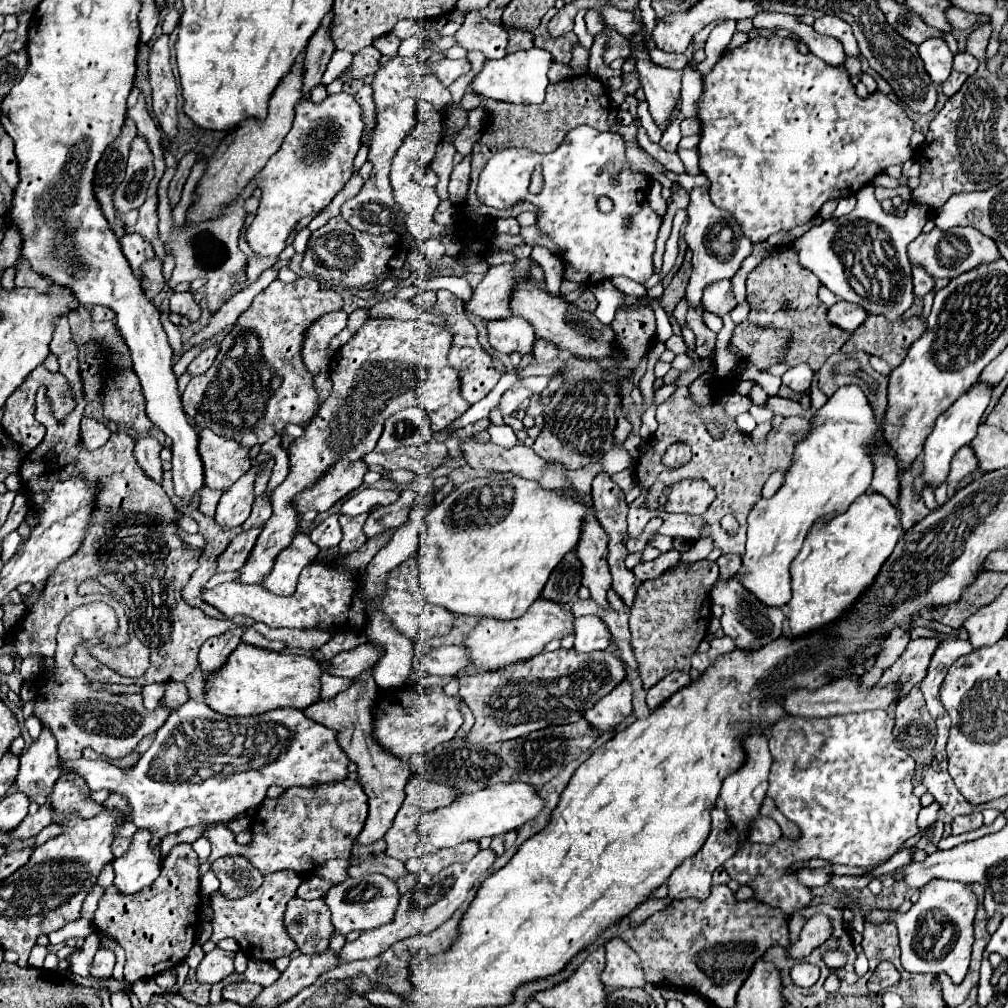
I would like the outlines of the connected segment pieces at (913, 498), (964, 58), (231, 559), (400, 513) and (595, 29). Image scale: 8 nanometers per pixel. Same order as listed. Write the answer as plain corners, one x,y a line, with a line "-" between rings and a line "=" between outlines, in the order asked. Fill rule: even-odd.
905,470
901,472
901,498
899,498
899,516
901,516
901,526
907,532
913,528
917,522
921,522
927,514
929,508
919,502
919,494
913,490
913,472
=
959,52
959,54
955,56
953,70
959,70
959,72
965,72
965,74
971,76
971,74
977,70
977,66
979,66
979,60
977,60
975,56
965,54
965,52
=
251,528
249,532
239,532
237,538
229,544
229,548
217,558
217,570
219,572
239,570
245,564
251,548
255,546
255,540
259,536
259,530
261,528
=
405,488
397,502
371,512
367,522
365,522
365,528
363,528
365,536
371,540
371,538
375,538
375,536
379,536
379,534
383,534
387,530
399,528
407,520
409,512
411,512
411,508
415,504
415,498
417,498
417,494
411,488
=
593,9
587,11
585,22
589,33
593,36
601,33
606,27
601,14

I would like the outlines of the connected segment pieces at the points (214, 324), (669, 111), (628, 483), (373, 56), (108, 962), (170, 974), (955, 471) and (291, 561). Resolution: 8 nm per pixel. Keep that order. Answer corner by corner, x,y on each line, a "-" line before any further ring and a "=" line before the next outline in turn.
274,267
268,268
265,270
259,278
249,285
245,290
238,292
225,304
211,316
211,320
209,320
209,324
201,330
201,332
197,332
195,336
191,336
185,344
183,344
183,348
181,348
181,352
179,354
173,354
173,366
179,362
179,358
187,352
187,350
191,350
191,348
195,348
195,346
203,346
207,340
211,340
215,334
219,334
219,332
223,332
225,328
229,328
229,326
233,326
239,318
239,314
242,314
250,305
253,299
259,292
264,290
271,282
278,278
278,270
=
641,34
631,38
631,46
633,46
631,56
637,58
637,72
643,82
643,92
649,104
651,118
661,128
661,132
665,132
669,128
669,122
673,120
673,110
679,100
683,70
677,72
677,70
653,64
649,58
649,52
643,48
=
623,470
623,472
615,474
613,478
615,478
615,482
619,484
619,488
621,488
623,492
629,492
629,490
635,486
635,478
633,478
631,470
=
367,46
367,48
359,50
359,52
353,56
351,66
349,66
345,72
339,74
339,80
341,80
343,84
347,84
347,82
351,82
351,80
355,80
355,78
365,78
365,76
369,76
369,74
375,74
375,72
379,70
379,66
381,66
381,64
379,64
379,58
381,58
381,54
379,54
379,50
373,48
373,46
=
99,948
99,952
95,954
95,960
93,960
93,966
91,966
91,976
107,978
107,976
111,976
113,966
115,966
115,954
=
171,968
157,974
157,976
154,977
155,982
162,988
171,988
173,984
175,984
177,976
174,969
175,968
=
963,446
951,462
951,472
949,472
949,484
957,484
959,480
963,480
965,476
973,474
979,468
979,460
975,458
975,450
971,450
971,446
=
295,534
289,548
285,548
273,566
273,572
265,578
263,588
279,596
291,596
297,586
301,570
311,564
319,554
319,548
305,534

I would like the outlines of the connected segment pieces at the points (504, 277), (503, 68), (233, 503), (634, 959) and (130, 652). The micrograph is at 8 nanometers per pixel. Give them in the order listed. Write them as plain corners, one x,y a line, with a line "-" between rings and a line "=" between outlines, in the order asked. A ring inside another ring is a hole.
531,258
517,260
513,264
501,264
491,266
481,280
481,284
473,290
471,300
465,304
465,308
483,320
499,320
499,318
511,318
511,298
515,292
515,286
531,276
=
531,48
525,52
507,54
501,60
487,60
483,70
471,80
471,90
481,98
493,98
509,104
539,104
545,98
545,88
549,84
547,70
553,64
551,54
541,48
=
251,468
245,476
241,476
227,490
227,494
221,496
215,512
215,522
221,526
221,530
237,528
249,518
253,506
253,480
255,480
255,468
=
613,938
607,946
607,968
601,976
607,992
617,988
645,988
643,970
639,964
639,956
621,940
=
129,629
129,637
127,646
119,648
117,652
109,652
106,643
91,646
87,652
121,676
141,678
149,668
149,648
136,638
133,629

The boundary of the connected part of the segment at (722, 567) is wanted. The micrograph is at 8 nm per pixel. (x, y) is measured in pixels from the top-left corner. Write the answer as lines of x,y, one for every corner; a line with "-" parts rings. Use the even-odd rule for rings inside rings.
737,554
719,556
717,558
717,566
719,566
721,580
729,580
731,576
735,576
741,570
741,556
737,556

